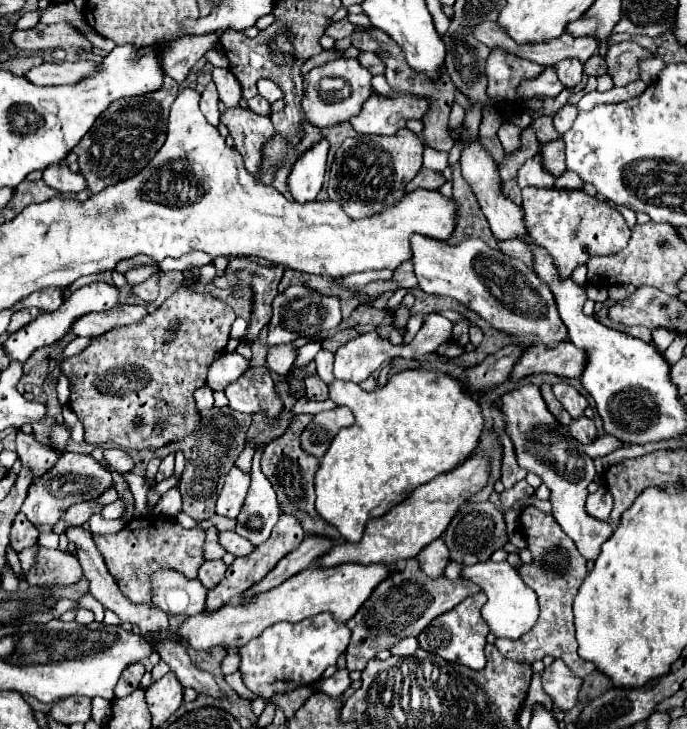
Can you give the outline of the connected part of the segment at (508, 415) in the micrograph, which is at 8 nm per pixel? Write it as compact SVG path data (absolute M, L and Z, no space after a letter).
M527 383L515 391L505 393L501 397L501 411L505 415L507 435L515 445L519 467L537 473L543 479L543 483L551 489L553 517L557 519L561 529L575 541L579 553L587 561L595 561L601 545L613 535L613 527L609 523L601 523L585 511L587 485L597 475L593 459L583 451L583 445L569 435L569 429L553 419L537 385Z

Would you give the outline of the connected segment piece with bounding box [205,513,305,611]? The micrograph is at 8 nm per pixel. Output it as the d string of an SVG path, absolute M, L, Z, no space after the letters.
M283 513L283 515L279 517L277 525L273 527L271 537L269 537L265 543L257 545L257 549L255 549L251 555L247 555L247 557L237 557L237 559L227 567L227 573L225 573L223 581L207 593L205 611L217 611L219 607L223 607L223 605L227 605L227 603L235 603L235 601L247 591L247 587L253 587L253 583L259 583L259 581L277 565L277 561L283 559L287 553L295 551L295 549L301 545L303 539L305 539L305 531L301 531L301 523L297 523L297 519L295 519L293 515Z

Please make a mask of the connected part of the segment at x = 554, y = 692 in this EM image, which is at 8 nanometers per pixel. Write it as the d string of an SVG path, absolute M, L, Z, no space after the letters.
M555 659L551 667L543 673L543 689L553 701L553 709L569 711L577 703L577 695L583 681L571 673L571 669L561 661Z

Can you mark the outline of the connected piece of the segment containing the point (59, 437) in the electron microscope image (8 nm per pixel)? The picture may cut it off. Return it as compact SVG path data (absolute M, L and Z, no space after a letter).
M65 423L51 427L51 447L55 447L57 453L65 451L67 439L69 439L69 427Z

